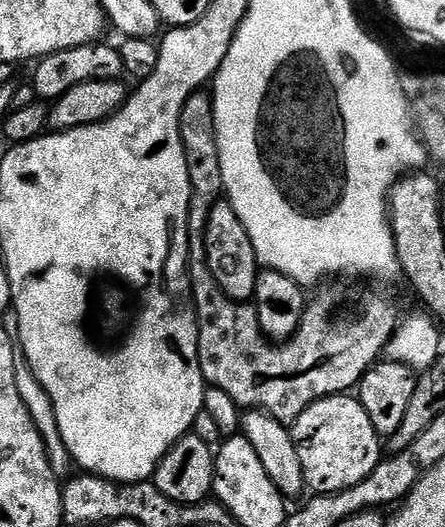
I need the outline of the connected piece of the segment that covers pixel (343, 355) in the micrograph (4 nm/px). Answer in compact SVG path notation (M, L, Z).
M208 91L195 93L183 106L183 114L179 118L179 134L183 142L183 150L187 154L187 170L191 178L191 202L189 203L189 279L193 293L193 308L197 311L197 349L199 350L199 366L210 388L224 390L243 410L256 410L274 416L280 424L289 426L300 418L303 410L307 410L323 396L339 396L356 389L365 377L365 373L382 359L388 349L389 340L397 331L399 315L393 300L385 292L376 292L368 288L365 282L350 282L345 278L337 278L325 282L312 293L302 314L301 324L290 340L280 344L271 342L269 337L261 333L256 307L252 303L232 300L219 290L211 270L207 266L207 246L205 231L207 218L211 210L222 199L223 170L219 162L219 142L215 134L215 118L213 117L213 98Z

